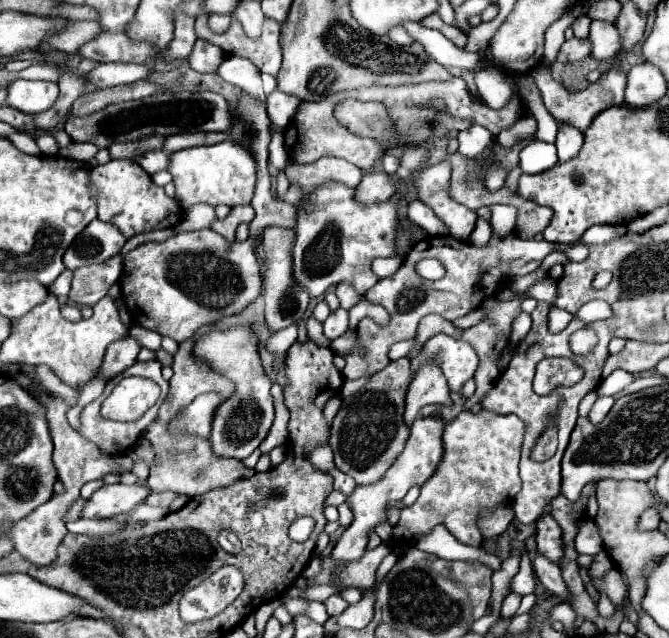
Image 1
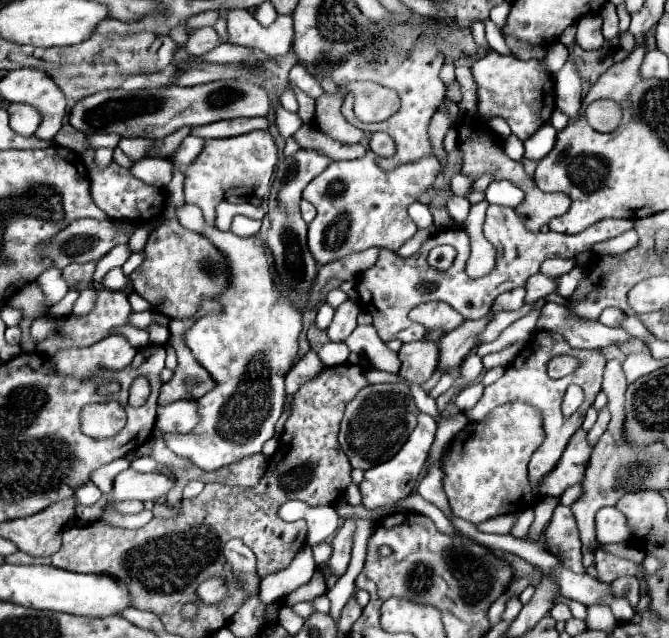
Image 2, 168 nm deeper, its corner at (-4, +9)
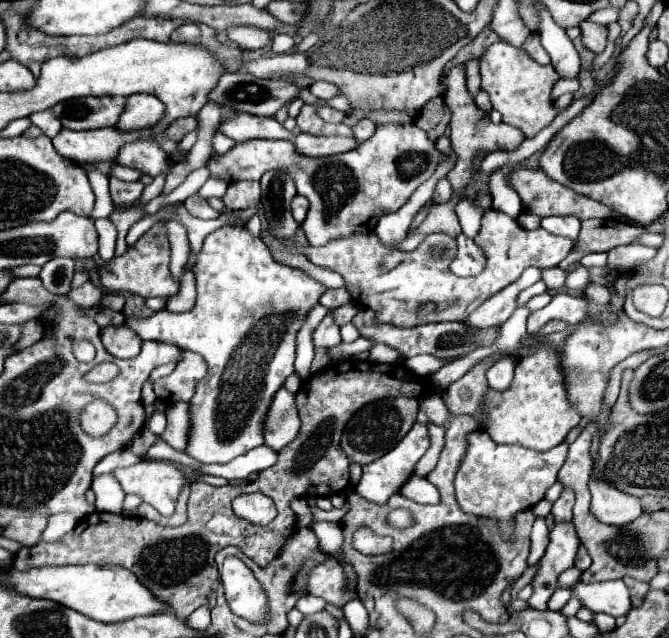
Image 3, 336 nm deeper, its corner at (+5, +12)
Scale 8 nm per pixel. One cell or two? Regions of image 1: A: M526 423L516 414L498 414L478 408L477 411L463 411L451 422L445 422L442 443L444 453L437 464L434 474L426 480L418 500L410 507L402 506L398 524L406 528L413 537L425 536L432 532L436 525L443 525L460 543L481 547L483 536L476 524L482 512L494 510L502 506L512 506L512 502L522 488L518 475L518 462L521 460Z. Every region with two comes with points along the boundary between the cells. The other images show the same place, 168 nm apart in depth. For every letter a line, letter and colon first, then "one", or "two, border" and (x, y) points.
A: one

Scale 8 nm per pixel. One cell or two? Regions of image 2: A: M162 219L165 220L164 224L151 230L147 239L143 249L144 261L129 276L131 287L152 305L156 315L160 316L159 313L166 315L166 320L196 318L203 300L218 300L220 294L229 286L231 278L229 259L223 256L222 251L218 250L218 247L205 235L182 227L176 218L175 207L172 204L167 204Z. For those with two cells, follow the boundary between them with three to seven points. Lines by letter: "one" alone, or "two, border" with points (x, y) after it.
A: one

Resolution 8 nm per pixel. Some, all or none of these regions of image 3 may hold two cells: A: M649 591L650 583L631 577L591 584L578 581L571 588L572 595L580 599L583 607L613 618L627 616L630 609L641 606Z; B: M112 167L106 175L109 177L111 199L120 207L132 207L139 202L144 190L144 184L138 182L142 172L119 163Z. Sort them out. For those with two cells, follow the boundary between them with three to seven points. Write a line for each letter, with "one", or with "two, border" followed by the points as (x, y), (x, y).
A: two, border (624, 579), (631, 603), (634, 606)
B: two, border (109, 179), (114, 177), (125, 181), (137, 181)

